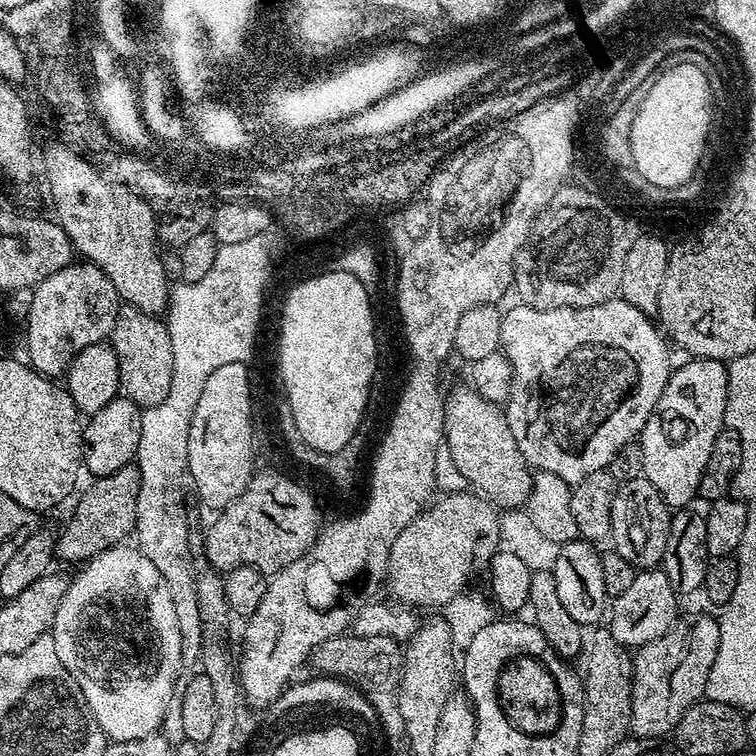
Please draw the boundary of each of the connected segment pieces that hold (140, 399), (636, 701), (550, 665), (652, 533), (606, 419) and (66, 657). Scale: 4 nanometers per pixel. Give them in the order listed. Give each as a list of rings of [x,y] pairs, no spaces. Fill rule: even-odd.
[[[121,305],[110,343],[118,358],[120,386],[125,397],[142,408],[162,402],[173,377],[173,346],[165,321],[132,305]]]
[[[702,614],[700,630],[692,640],[692,648],[688,658],[684,660],[684,680],[652,680],[648,650],[635,649],[632,662],[632,713],[630,714],[631,735],[639,737],[666,737],[673,731],[679,719],[686,714],[692,704],[702,700],[706,690],[706,682],[710,678],[710,666],[714,666],[714,658],[718,654],[718,638],[720,637],[720,621],[715,615]],[[700,656],[700,672],[696,672],[696,658]]]
[[[540,648],[540,652],[516,652],[510,654],[506,660],[504,670],[500,672],[500,686],[502,690],[498,690],[498,698],[500,704],[506,708],[506,712],[514,712],[514,716],[518,716],[520,720],[520,728],[524,728],[524,738],[530,740],[546,740],[546,738],[574,738],[568,732],[568,726],[582,726],[582,722],[574,720],[574,716],[570,716],[568,712],[568,696],[566,696],[566,688],[570,684],[566,669],[569,665],[563,656],[560,656],[555,649],[546,650]]]
[[[647,478],[626,481],[617,487],[612,507],[610,540],[616,552],[627,562],[640,570],[655,569],[663,561],[671,525],[670,505],[660,497]]]
[[[622,298],[607,300],[598,306],[590,306],[589,308],[538,310],[523,302],[517,303],[517,305],[517,308],[503,313],[502,334],[500,335],[502,351],[512,367],[512,393],[506,401],[510,434],[514,434],[514,442],[518,442],[518,450],[522,450],[522,454],[533,469],[558,474],[558,478],[567,480],[569,485],[577,484],[582,478],[586,478],[586,474],[605,471],[615,455],[624,446],[633,443],[643,432],[646,422],[651,418],[652,412],[656,408],[658,398],[668,385],[668,377],[674,371],[674,363],[672,364],[671,358],[668,357],[669,341],[662,335],[661,329],[649,317],[645,316],[642,310],[630,306],[630,302],[626,302]]]
[[[117,546],[100,552],[79,569],[81,572],[76,577],[74,575],[71,577],[66,594],[58,606],[58,614],[52,623],[50,635],[54,638],[54,646],[58,650],[58,658],[62,658],[62,666],[66,666],[66,670],[74,678],[74,682],[78,682],[78,686],[82,690],[82,694],[86,698],[86,702],[90,706],[98,726],[102,726],[105,737],[112,742],[139,742],[149,739],[153,735],[151,732],[155,728],[157,731],[163,725],[164,718],[170,711],[168,703],[171,700],[173,703],[174,693],[177,691],[176,675],[181,675],[182,672],[180,666],[182,638],[178,634],[178,617],[174,614],[174,602],[170,598],[170,589],[166,586],[162,574],[158,574],[158,570],[154,567],[154,562],[150,562],[150,558],[146,558],[140,553],[139,547],[124,547],[128,546]]]

